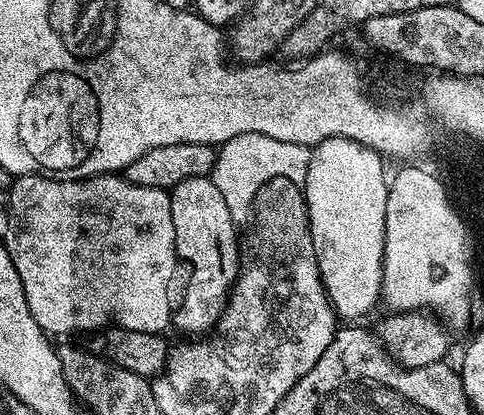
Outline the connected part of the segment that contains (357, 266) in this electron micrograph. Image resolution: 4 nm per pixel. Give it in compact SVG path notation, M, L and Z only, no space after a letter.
M328 138L324 142L313 145L310 153L310 165L304 191L306 193L306 209L310 215L310 233L316 250L316 262L322 275L322 284L326 287L326 297L329 298L335 313L346 322L361 321L358 319L368 315L377 306L378 300L380 304L382 296L382 263L384 262L384 242L386 241L386 193L388 191L387 177L382 177L382 164L384 164L383 157L379 156L377 152L373 152L368 146L348 138Z

